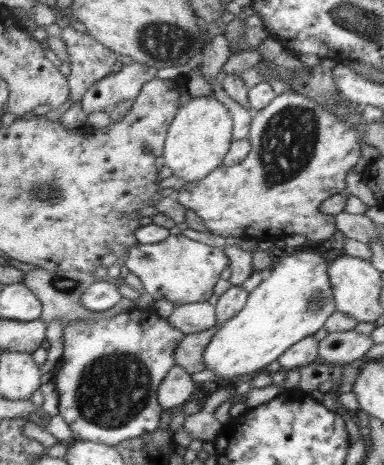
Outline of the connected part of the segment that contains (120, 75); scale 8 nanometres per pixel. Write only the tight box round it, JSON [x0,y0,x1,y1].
[81,61,157,115]

